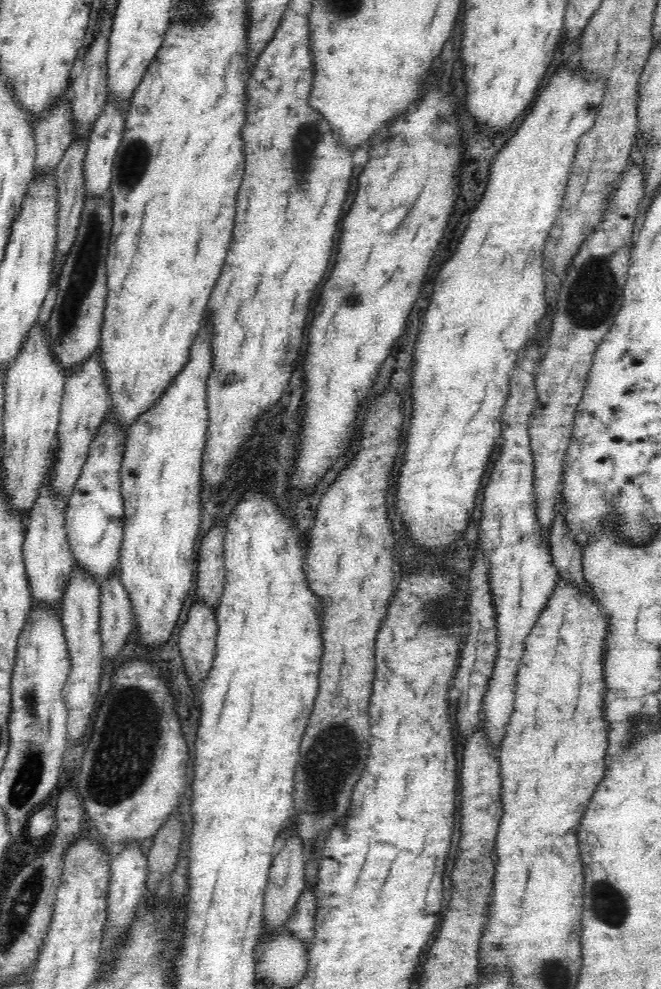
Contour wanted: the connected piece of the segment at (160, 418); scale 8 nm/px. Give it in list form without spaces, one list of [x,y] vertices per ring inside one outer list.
[[[206,310],[199,335],[191,346],[190,360],[164,396],[129,428],[120,468],[125,512],[118,558],[120,582],[128,594],[131,622],[136,620],[144,646],[154,652],[170,638],[197,568],[200,464],[208,432],[205,381],[212,362],[210,338]]]

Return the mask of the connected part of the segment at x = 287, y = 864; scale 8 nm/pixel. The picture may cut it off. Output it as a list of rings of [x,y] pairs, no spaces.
[[[295,836],[273,855],[263,908],[266,928],[270,932],[285,931],[276,928],[280,928],[289,919],[300,893],[304,890],[304,865],[301,844]]]

